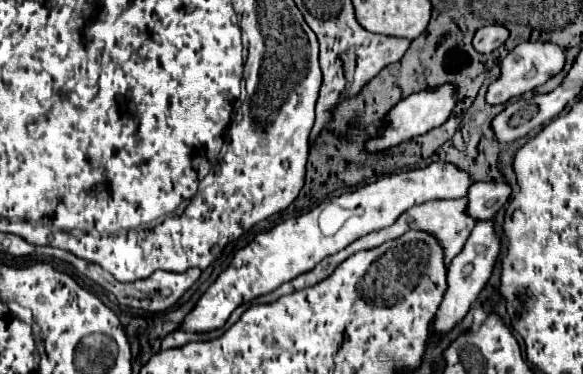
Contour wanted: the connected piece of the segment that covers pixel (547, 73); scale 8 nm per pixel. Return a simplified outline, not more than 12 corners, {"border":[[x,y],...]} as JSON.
{"border":[[523,42],[501,62],[485,102],[507,104],[561,72],[565,50]]}

